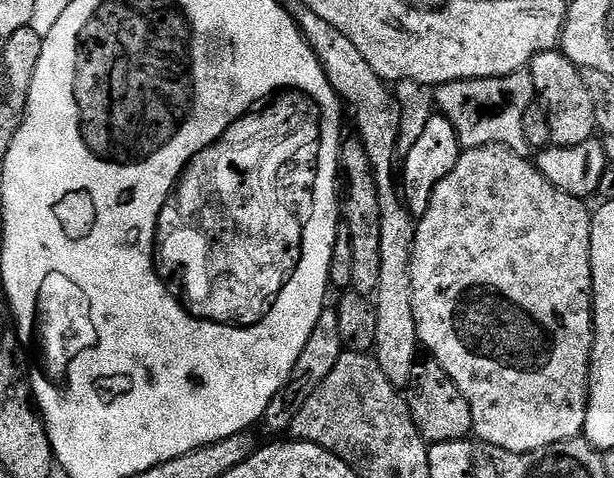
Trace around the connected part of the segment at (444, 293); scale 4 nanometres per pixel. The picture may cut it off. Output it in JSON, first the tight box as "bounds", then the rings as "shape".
{"bounds":[410,144,594,452],"shape":[[[489,144],[479,148],[468,148],[452,166],[452,174],[436,186],[432,194],[432,202],[428,202],[428,210],[417,221],[414,229],[414,249],[412,250],[412,262],[410,263],[410,277],[412,278],[412,314],[416,318],[416,330],[418,342],[423,349],[431,352],[433,363],[438,364],[452,378],[454,385],[464,394],[468,406],[472,410],[473,435],[479,436],[483,445],[492,448],[503,448],[509,452],[541,452],[544,448],[551,448],[553,444],[559,444],[565,440],[577,440],[583,435],[586,426],[586,398],[590,390],[590,355],[594,349],[594,283],[592,282],[592,250],[590,249],[590,222],[592,219],[591,209],[586,209],[581,199],[569,196],[560,191],[548,178],[544,178],[533,163],[529,164],[526,156],[518,156],[511,148],[501,148],[499,144]]]}

